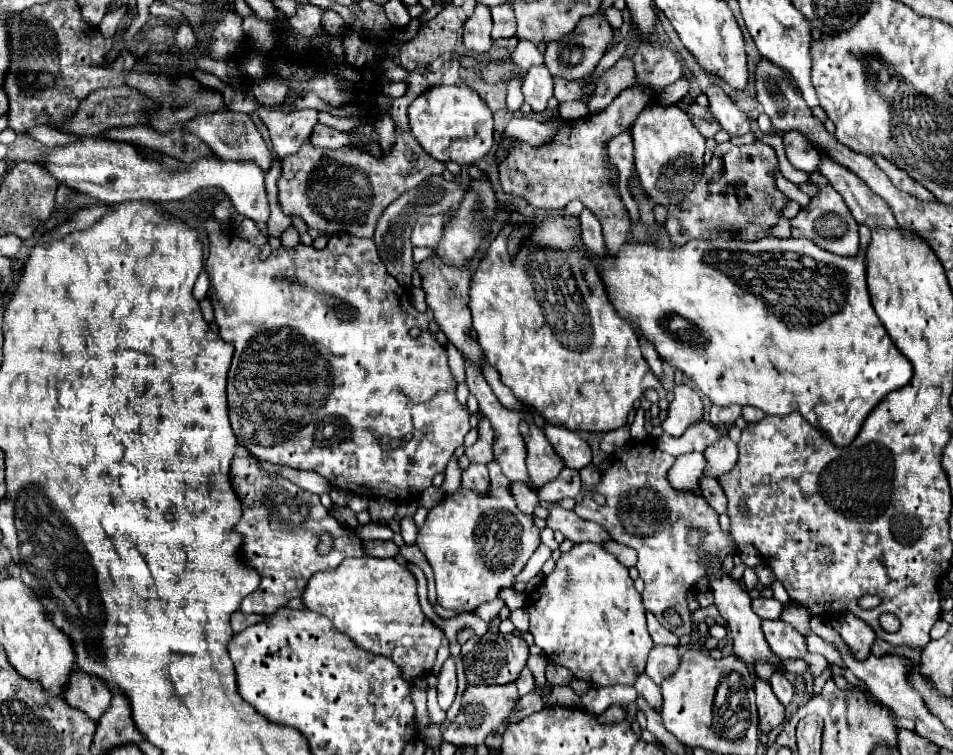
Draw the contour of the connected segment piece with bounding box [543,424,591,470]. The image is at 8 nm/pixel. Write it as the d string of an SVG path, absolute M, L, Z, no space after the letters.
M547 424L543 432L567 468L581 470L591 464L591 448L577 432L567 432L565 428L555 428L551 424Z

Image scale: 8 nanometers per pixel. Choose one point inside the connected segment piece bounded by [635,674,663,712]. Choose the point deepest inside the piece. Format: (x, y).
(649, 690)

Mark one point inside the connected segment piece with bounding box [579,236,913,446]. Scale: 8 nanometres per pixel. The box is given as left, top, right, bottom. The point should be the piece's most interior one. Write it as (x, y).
(784, 326)

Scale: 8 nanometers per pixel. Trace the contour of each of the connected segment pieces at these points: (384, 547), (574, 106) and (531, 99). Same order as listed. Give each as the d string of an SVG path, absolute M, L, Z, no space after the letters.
M363 542L363 550L367 556L375 558L391 558L397 552L397 546L393 542Z
M571 102L571 104L561 104L559 106L561 118L563 120L573 120L573 118L583 118L589 114L589 108L583 102Z
M545 66L529 68L529 74L523 82L523 96L535 112L543 112L547 108L547 102L553 96L553 78Z

